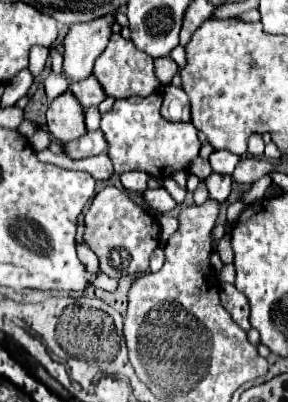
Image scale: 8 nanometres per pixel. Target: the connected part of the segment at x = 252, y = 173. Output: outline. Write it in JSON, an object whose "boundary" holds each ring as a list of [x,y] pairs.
{"boundary":[[[244,156],[238,162],[238,168],[234,170],[232,178],[236,182],[240,182],[240,184],[252,184],[258,178],[262,178],[264,174],[266,174],[266,162],[264,160],[258,160],[258,158],[252,158],[252,156]]]}

